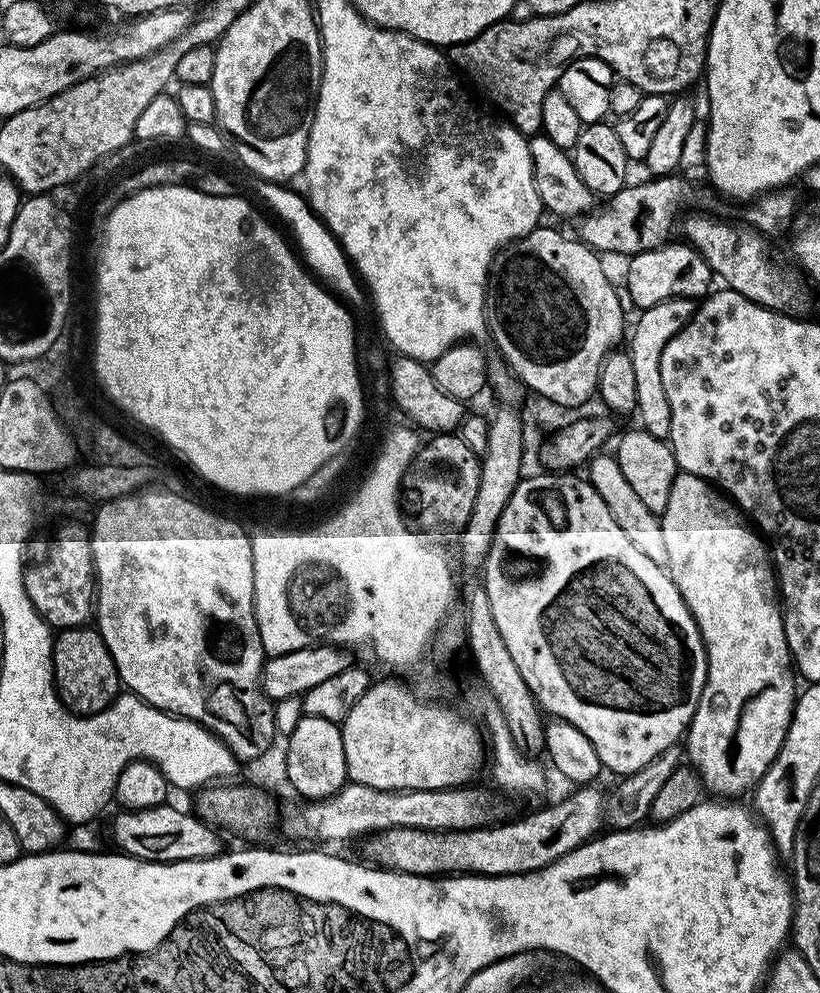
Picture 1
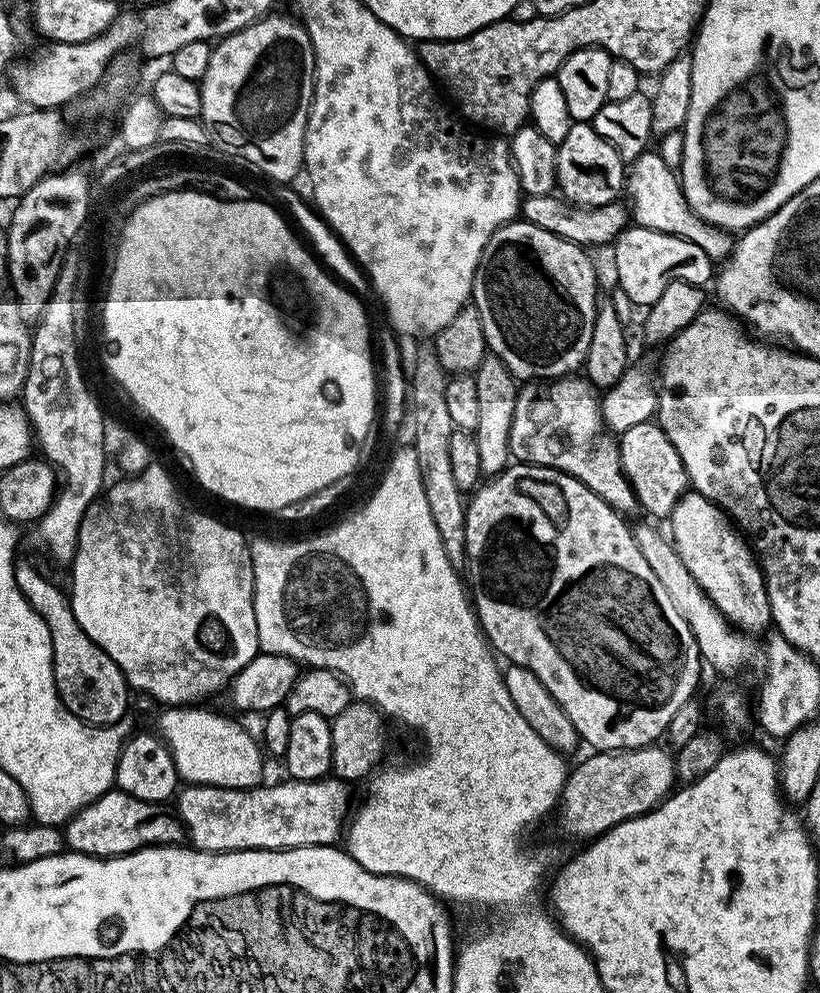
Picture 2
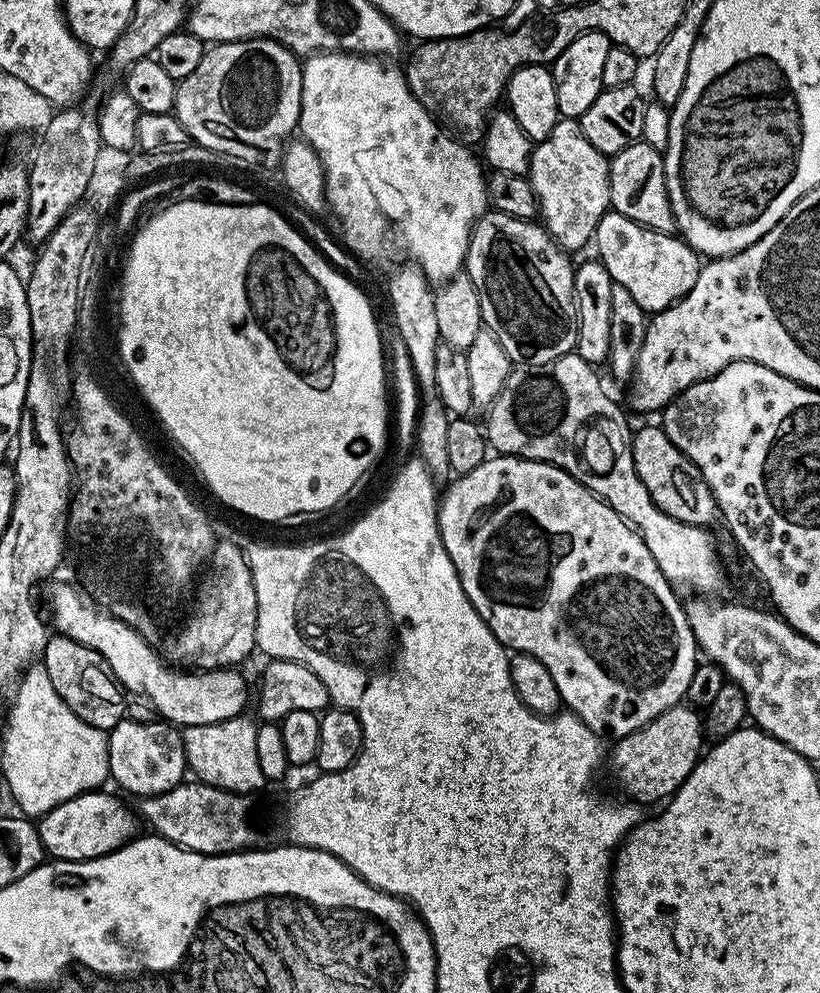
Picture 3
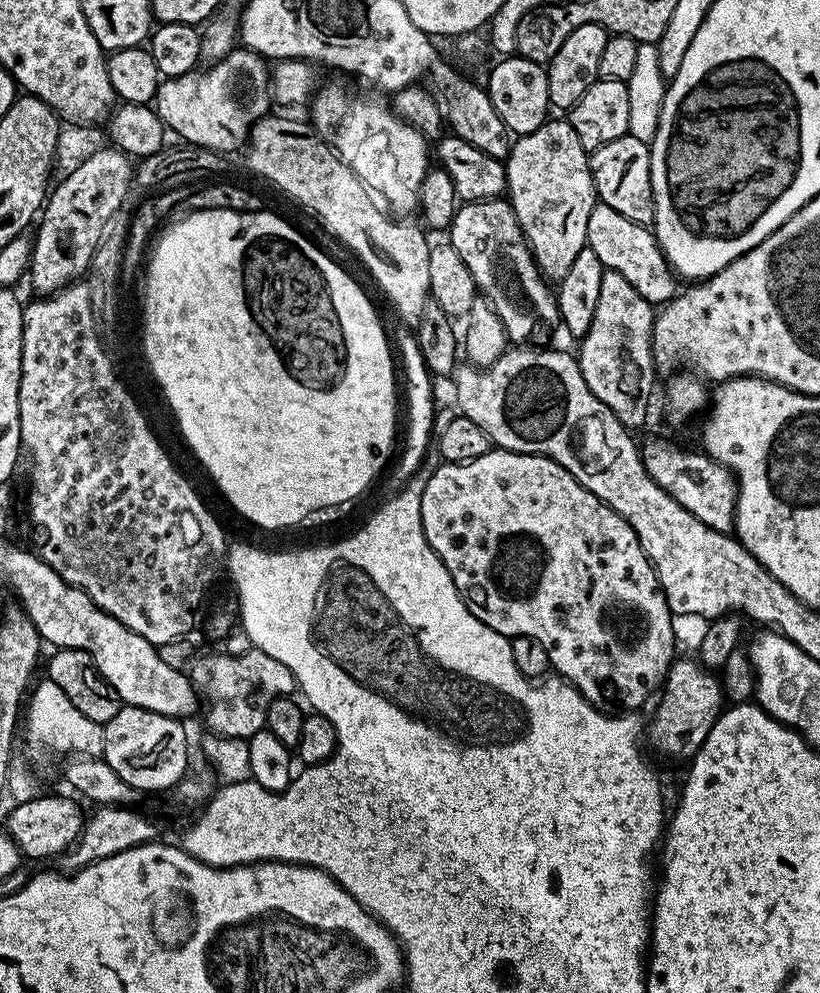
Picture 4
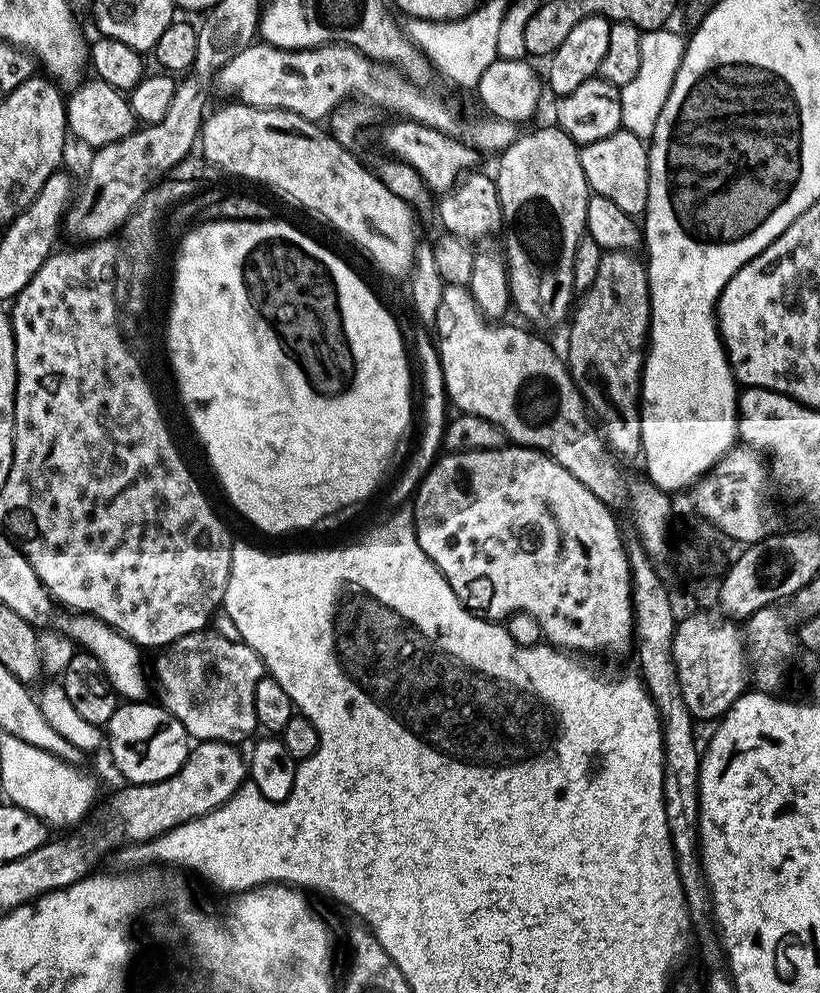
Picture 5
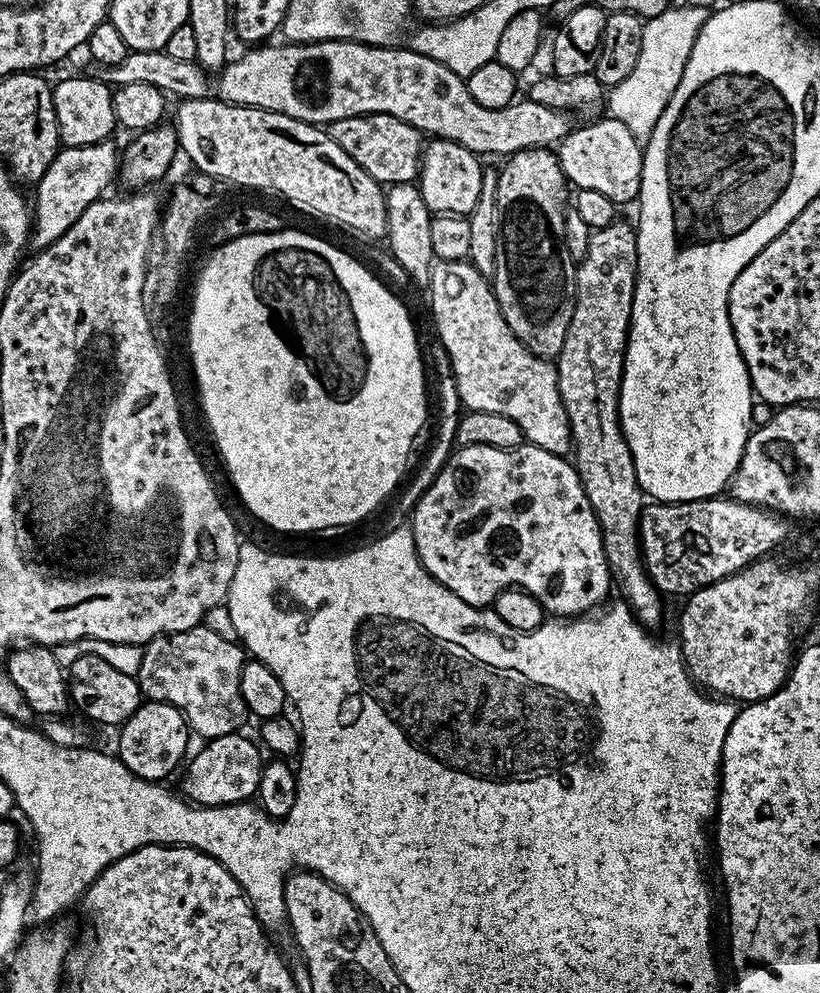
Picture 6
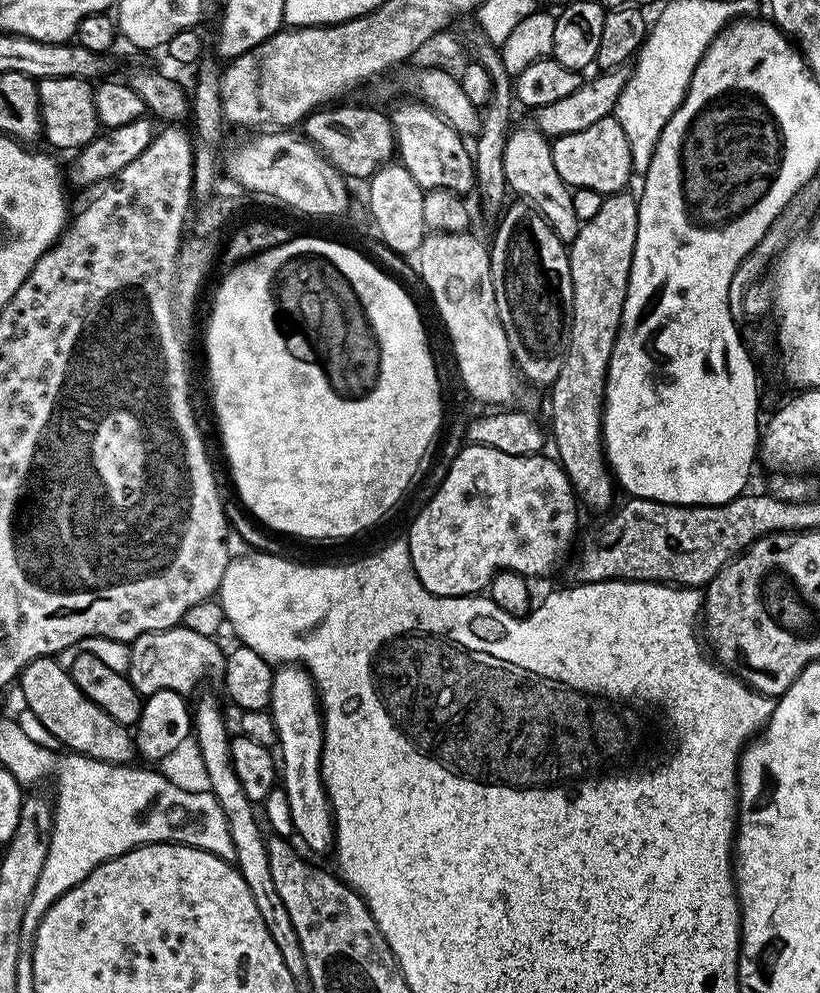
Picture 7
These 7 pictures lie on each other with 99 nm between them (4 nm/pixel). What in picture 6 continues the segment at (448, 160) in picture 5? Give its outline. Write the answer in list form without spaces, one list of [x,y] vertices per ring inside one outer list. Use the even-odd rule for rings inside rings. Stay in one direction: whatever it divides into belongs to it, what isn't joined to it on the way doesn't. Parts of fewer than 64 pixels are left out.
[[[362,114],[354,118],[338,118],[338,122],[327,125],[327,134],[370,174],[370,178],[377,180],[382,186],[391,186],[394,184],[411,184],[417,179],[420,171],[420,158],[422,149],[426,143],[425,137],[414,126],[402,122],[402,118],[394,118],[390,114]]]

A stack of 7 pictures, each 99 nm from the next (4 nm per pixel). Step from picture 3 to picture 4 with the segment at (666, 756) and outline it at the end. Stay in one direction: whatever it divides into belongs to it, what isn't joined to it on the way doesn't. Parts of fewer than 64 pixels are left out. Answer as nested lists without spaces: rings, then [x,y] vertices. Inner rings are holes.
[[[696,658],[691,660],[673,659],[664,679],[664,697],[656,708],[656,717],[646,724],[646,740],[664,756],[677,756],[684,762],[691,761],[706,742],[706,734],[726,707],[724,690],[715,671],[708,671]]]

